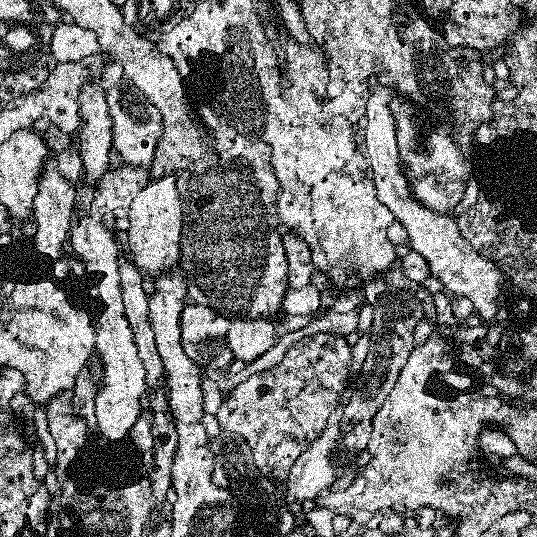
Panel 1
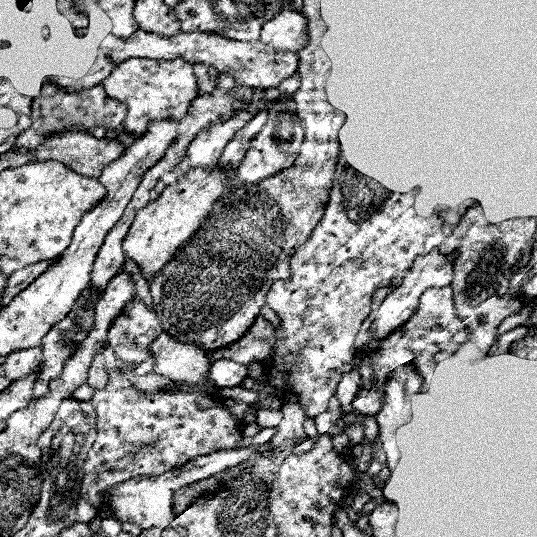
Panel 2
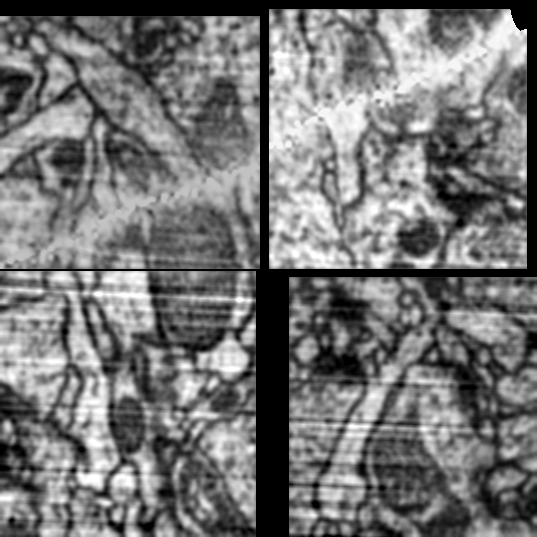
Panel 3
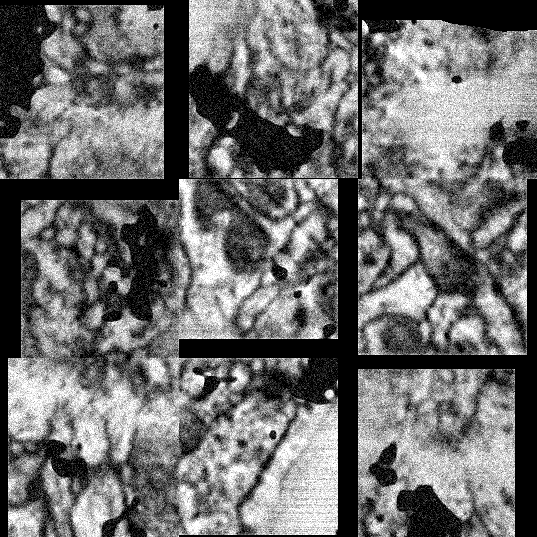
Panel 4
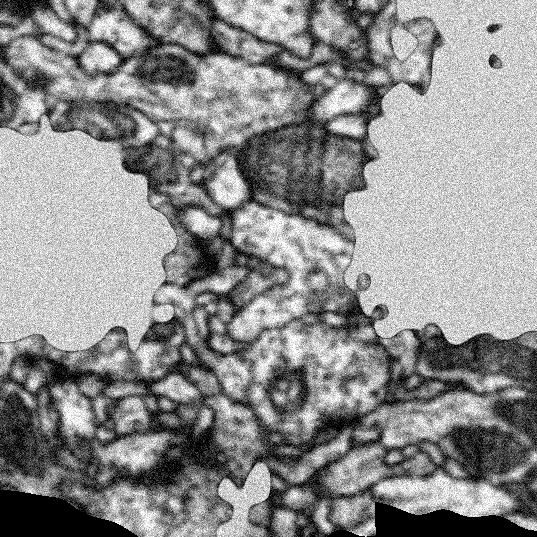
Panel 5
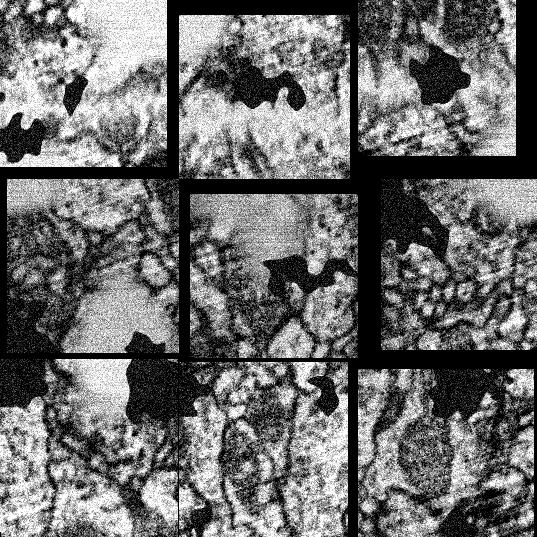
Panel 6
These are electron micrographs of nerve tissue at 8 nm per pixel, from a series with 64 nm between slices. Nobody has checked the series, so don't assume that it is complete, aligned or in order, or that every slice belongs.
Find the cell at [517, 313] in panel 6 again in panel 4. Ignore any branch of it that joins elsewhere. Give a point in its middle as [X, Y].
[87, 239]

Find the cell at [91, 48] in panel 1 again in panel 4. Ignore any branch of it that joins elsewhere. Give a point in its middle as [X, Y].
[405, 251]

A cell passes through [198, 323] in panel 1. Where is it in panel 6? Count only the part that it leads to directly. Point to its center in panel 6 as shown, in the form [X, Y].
[243, 394]

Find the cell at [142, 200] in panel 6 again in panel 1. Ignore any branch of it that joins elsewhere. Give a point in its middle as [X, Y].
[10, 177]

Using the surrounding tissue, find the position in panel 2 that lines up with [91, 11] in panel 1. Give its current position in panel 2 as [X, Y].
[318, 24]

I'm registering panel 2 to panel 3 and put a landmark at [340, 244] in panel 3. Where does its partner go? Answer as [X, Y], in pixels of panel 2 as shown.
[348, 343]

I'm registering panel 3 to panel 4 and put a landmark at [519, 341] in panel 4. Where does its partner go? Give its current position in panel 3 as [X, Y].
[186, 147]

